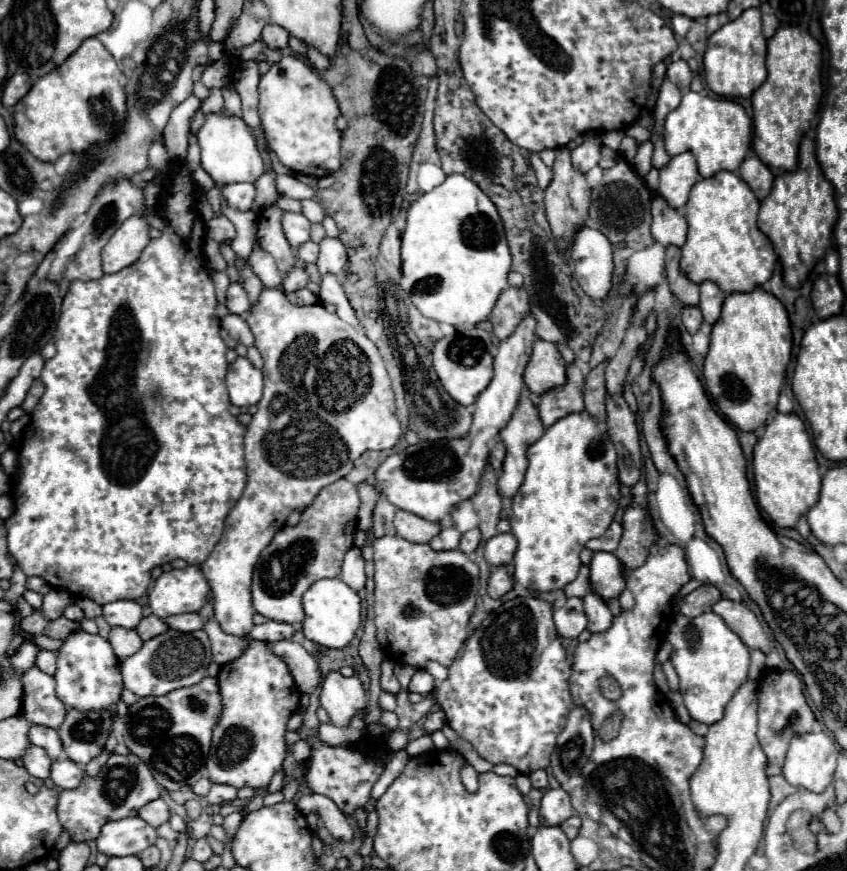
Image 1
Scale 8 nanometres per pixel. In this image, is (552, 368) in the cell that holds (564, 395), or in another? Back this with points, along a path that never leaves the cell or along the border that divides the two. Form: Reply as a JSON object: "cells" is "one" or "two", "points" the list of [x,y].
{"cells":"two","points":[[533,397],[543,395],[543,392],[546,392],[551,388],[559,387],[563,384],[566,384],[566,365]]}

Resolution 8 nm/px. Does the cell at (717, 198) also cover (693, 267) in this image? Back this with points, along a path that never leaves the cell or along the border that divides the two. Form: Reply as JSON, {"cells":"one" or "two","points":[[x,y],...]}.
{"cells":"one","points":[[710,226],[693,244],[703,260]]}

